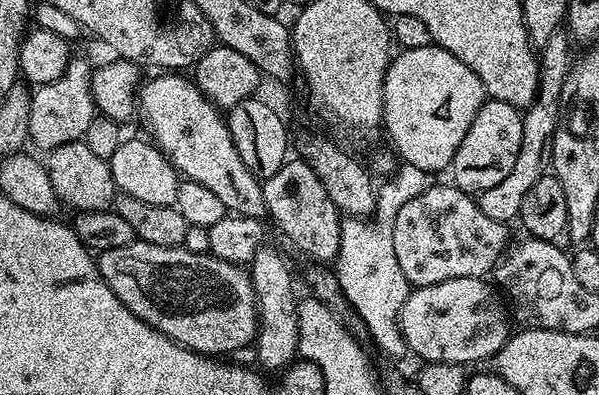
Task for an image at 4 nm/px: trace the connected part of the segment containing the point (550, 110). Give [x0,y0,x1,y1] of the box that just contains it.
[475,32,571,224]

